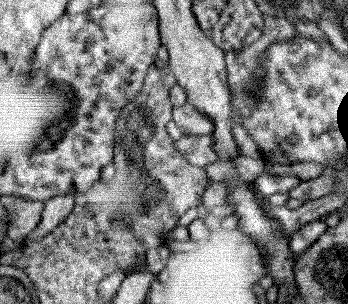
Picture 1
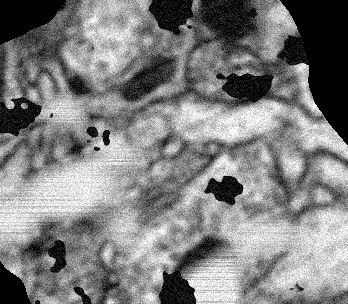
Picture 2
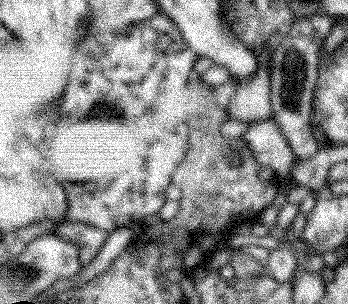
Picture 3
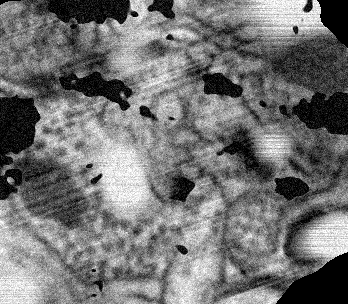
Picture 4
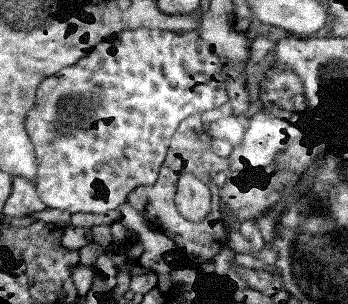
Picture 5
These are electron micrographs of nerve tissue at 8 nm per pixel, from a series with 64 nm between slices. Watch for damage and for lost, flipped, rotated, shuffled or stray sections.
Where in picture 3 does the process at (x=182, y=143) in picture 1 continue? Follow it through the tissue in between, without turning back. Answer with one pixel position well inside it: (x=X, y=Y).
(x=269, y=147)

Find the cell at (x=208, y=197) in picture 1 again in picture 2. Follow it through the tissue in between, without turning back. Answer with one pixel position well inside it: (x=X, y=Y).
(x=64, y=145)

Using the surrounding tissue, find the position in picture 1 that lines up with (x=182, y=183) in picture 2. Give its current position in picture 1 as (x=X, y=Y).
(x=142, y=98)

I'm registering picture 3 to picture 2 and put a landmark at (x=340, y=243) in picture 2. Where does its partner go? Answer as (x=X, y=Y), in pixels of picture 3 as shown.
(x=50, y=9)

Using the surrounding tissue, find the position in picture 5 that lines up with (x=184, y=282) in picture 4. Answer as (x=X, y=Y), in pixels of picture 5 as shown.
(x=218, y=31)

